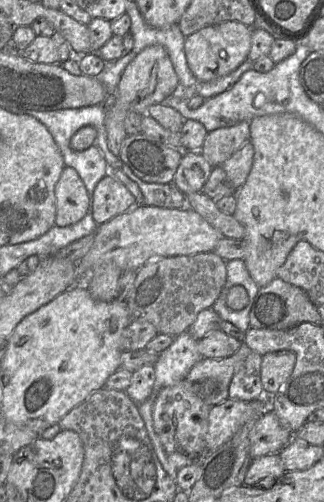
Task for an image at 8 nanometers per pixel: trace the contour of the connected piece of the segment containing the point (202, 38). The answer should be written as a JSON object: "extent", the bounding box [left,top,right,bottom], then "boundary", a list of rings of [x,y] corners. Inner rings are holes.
{"extent":[184,21,252,82],"boundary":[[[224,21],[204,27],[185,38],[184,51],[187,64],[198,82],[208,82],[225,76],[238,68],[251,47],[252,27],[238,21]]]}

